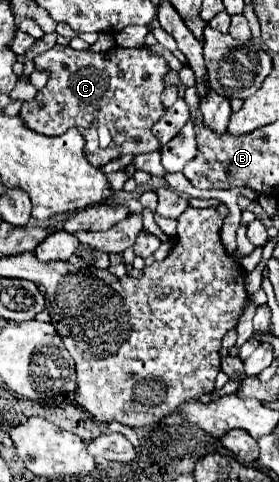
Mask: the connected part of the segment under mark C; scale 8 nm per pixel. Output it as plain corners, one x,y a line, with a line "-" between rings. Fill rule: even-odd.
54,45
50,51
34,57
34,65
36,65
36,69
48,71
50,79
48,79
46,87
40,89
32,101
22,103
20,117
28,129
42,133
42,135
56,135
56,133
68,131
70,127
76,127
82,133
82,137
86,139
86,147
84,147
86,157
94,167
102,167
108,161
118,159
120,155
126,155
126,153
138,155
138,153
160,151
160,141
154,139
150,129
166,111
162,105
160,93
164,91
162,77
166,75
166,71
170,67
162,57
156,57
146,47
138,47
138,49
114,47
104,53
94,53
94,51
76,51
72,47
-
102,125
110,129
112,141
100,141
98,129

